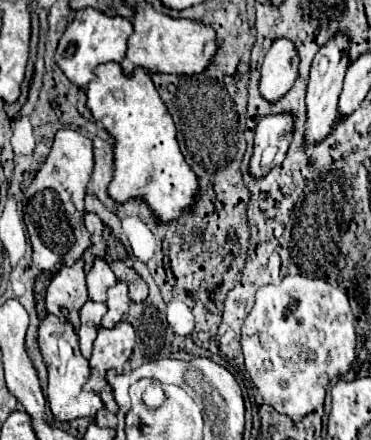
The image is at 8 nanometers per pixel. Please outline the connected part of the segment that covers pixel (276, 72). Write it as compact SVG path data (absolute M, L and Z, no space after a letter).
M278 39L272 43L260 67L260 95L268 103L282 99L294 85L298 75L298 55L290 39Z

